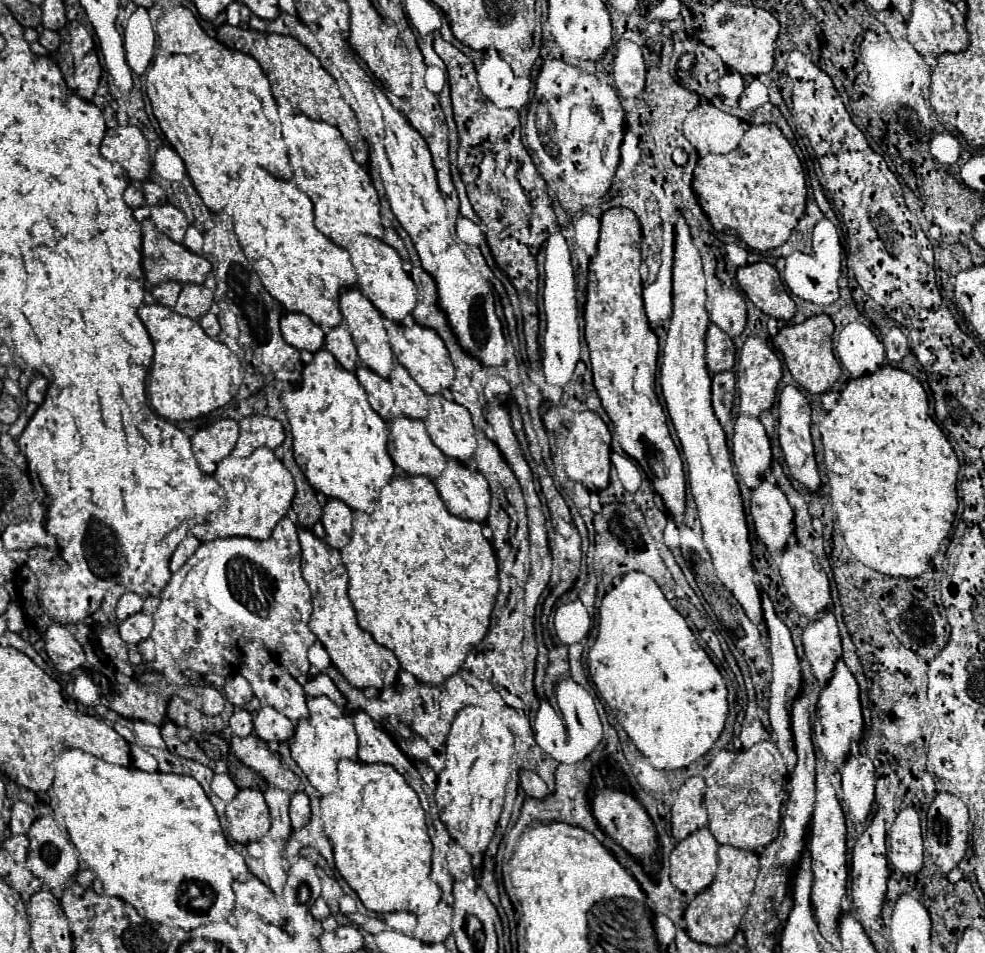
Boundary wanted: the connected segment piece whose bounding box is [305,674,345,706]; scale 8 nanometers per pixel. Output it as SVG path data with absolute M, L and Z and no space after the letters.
M319 674L319 676L311 678L305 684L305 694L309 694L309 696L329 696L333 702L339 702L341 706L345 706L343 694L339 694L337 686L333 684L333 680L327 674Z

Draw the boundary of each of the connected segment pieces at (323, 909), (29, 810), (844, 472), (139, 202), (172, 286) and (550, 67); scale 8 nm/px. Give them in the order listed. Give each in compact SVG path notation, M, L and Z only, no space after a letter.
M317 898L315 900L315 904L311 906L311 914L317 918L317 920L323 920L323 918L327 918L329 914L331 914L331 908L329 908L329 904L325 902L325 898Z
M17 800L11 806L11 820L9 820L9 828L13 834L27 834L27 830L31 828L35 820L35 810L31 804Z
M891 366L859 376L847 384L839 402L817 424L817 430L823 436L825 466L833 474L829 488L837 512L837 528L851 554L887 576L915 578L929 570L955 522L960 462L955 448L930 416L923 384L909 372Z
M129 186L129 188L125 190L125 202L127 202L131 208L145 206L145 198L143 198L143 192L141 192L141 188Z
M175 280L163 282L163 284L159 284L159 286L153 288L153 296L155 296L161 304L173 308L173 306L175 306L175 300L177 300L177 296L179 296L179 292L181 292L181 288L183 288L181 282L175 282Z
M547 60L539 68L529 110L535 120L527 120L525 140L539 158L545 178L561 180L563 174L569 174L575 192L605 196L619 164L625 116L619 94L607 82L601 82L597 74L581 72L563 60Z

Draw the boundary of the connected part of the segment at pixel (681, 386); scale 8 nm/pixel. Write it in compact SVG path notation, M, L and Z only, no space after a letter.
M677 212L675 250L673 250L673 312L665 348L661 354L661 392L667 414L675 426L687 462L689 490L695 500L697 520L703 528L705 546L713 558L719 582L739 600L745 614L763 630L761 598L751 570L751 544L741 504L739 484L733 476L733 464L727 450L727 436L711 406L711 374L705 362L705 332L711 324L705 308L705 274L701 254L693 242L687 220Z

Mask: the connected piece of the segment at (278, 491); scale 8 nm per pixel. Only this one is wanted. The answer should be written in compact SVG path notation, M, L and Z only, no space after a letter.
M257 448L247 458L229 454L219 462L215 478L225 490L227 510L213 522L197 524L191 528L191 534L197 536L201 542L209 542L219 536L247 536L255 540L267 540L277 522L291 510L293 496L297 494L295 478L291 476L283 460L279 460L277 454L269 448Z

